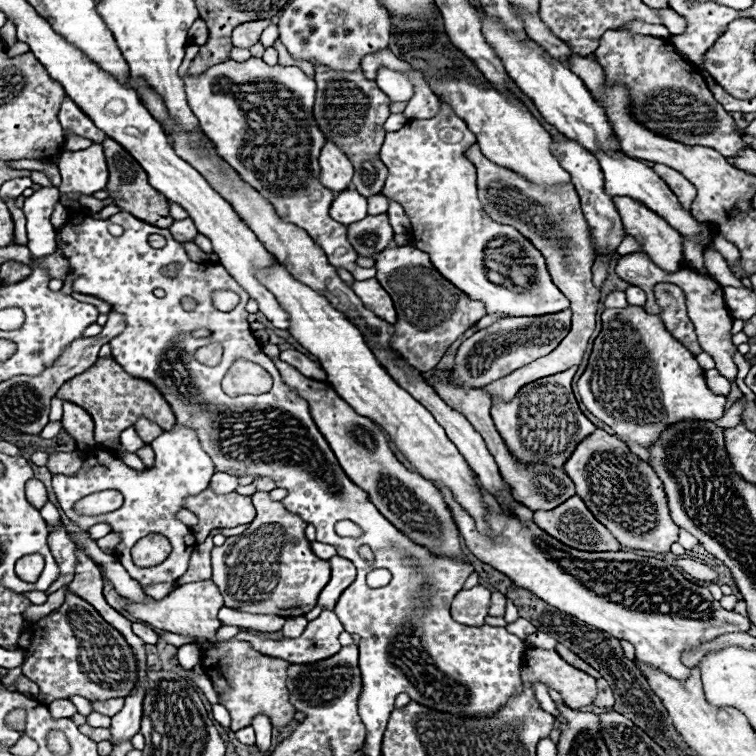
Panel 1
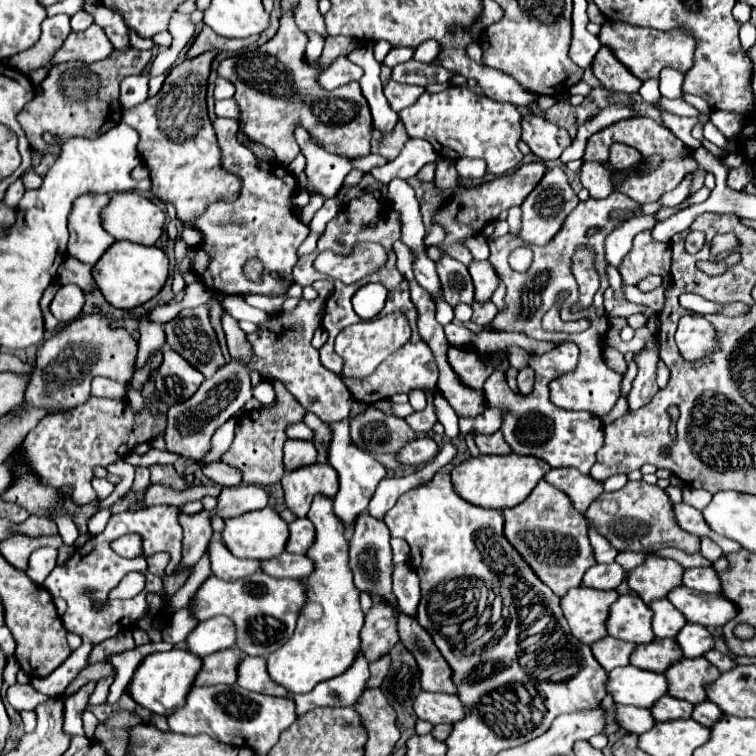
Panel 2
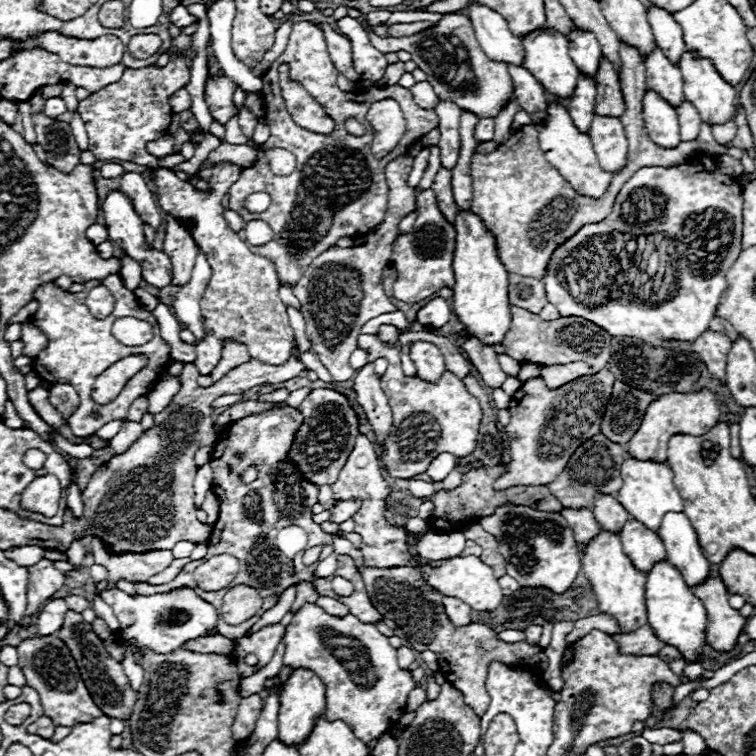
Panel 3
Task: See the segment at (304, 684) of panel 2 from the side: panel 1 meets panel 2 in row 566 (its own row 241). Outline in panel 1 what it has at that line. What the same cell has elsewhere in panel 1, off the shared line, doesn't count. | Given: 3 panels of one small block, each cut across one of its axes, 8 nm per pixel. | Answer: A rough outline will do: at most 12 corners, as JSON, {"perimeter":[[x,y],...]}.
{"perimeter":[[228,60],[188,104],[216,152],[334,268],[356,264],[320,182],[316,82]]}

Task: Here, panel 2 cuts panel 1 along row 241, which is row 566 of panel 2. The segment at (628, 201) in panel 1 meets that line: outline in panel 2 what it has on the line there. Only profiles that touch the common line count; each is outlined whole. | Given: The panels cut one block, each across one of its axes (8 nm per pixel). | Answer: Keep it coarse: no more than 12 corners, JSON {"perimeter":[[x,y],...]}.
{"perimeter":[[646,556],[628,586],[650,604],[682,584],[684,568]]}

